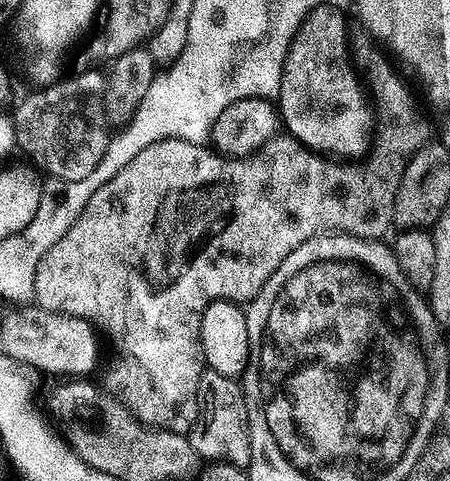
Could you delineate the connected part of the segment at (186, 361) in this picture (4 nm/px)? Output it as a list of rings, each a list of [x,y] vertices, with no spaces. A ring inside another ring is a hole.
[[[362,34],[362,36],[357,37],[356,35],[351,42],[351,52],[355,57],[357,66],[367,79],[368,87],[371,89],[372,97],[375,99],[376,111],[379,113],[379,133],[376,135],[375,149],[371,154],[371,157],[373,156],[373,161],[371,161],[366,168],[355,168],[357,166],[352,163],[336,162],[334,159],[323,156],[319,152],[312,152],[310,148],[303,147],[294,136],[288,134],[278,134],[274,140],[264,144],[254,156],[235,156],[232,158],[226,158],[218,154],[212,147],[206,146],[205,144],[192,144],[186,140],[160,140],[151,146],[147,146],[147,150],[139,150],[139,154],[135,154],[135,158],[131,158],[131,162],[121,164],[120,167],[118,167],[118,172],[115,173],[110,180],[106,179],[102,182],[99,186],[99,190],[95,190],[95,194],[91,194],[91,202],[87,202],[87,206],[83,206],[83,214],[79,214],[79,218],[75,218],[75,226],[71,226],[71,230],[67,230],[67,234],[63,234],[63,238],[59,238],[59,242],[55,242],[55,246],[51,246],[51,250],[47,250],[47,254],[43,254],[43,258],[35,270],[35,290],[33,291],[33,294],[36,303],[47,309],[60,310],[62,313],[69,313],[72,316],[80,316],[85,320],[90,320],[98,329],[103,330],[103,328],[106,328],[106,330],[109,331],[119,343],[121,343],[121,348],[125,351],[125,356],[129,360],[125,360],[121,364],[122,369],[117,374],[117,389],[115,389],[115,392],[120,400],[125,403],[126,407],[133,412],[133,415],[136,416],[137,419],[142,420],[144,424],[150,425],[152,428],[163,428],[165,431],[175,431],[184,434],[188,433],[189,429],[193,427],[193,423],[197,417],[197,391],[199,390],[199,382],[201,381],[201,375],[207,371],[203,346],[201,345],[201,323],[203,322],[203,310],[209,305],[210,300],[231,300],[234,302],[248,302],[253,300],[259,294],[259,290],[263,290],[267,278],[271,278],[271,274],[275,274],[275,270],[279,270],[279,266],[287,258],[287,254],[291,254],[299,246],[303,246],[303,242],[307,242],[316,236],[344,234],[347,236],[358,236],[364,240],[375,240],[384,237],[384,232],[387,231],[388,228],[392,229],[394,227],[393,211],[395,210],[397,191],[399,190],[400,182],[403,178],[403,172],[407,170],[407,162],[411,162],[413,155],[415,155],[424,144],[430,143],[431,136],[429,136],[429,124],[425,121],[424,114],[417,109],[417,104],[413,101],[413,96],[409,93],[408,86],[397,77],[396,70],[385,61],[386,53],[378,47],[372,36]]]

